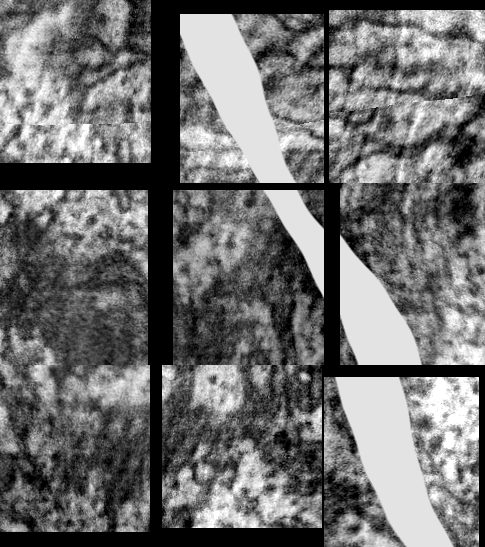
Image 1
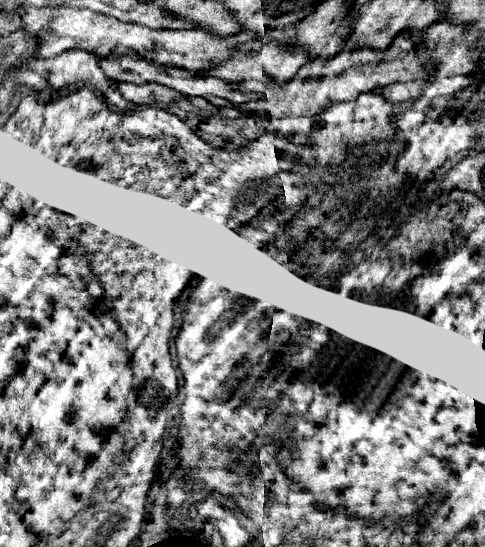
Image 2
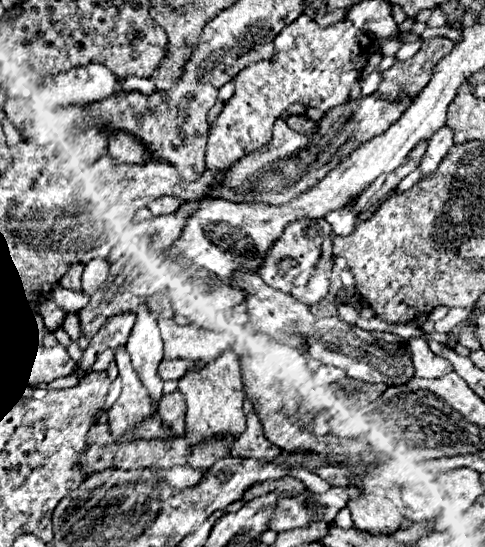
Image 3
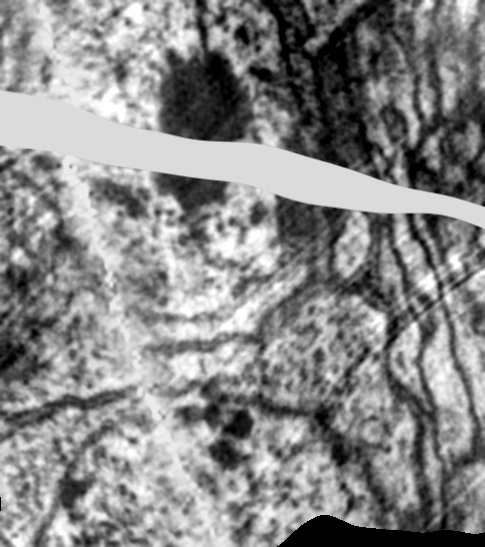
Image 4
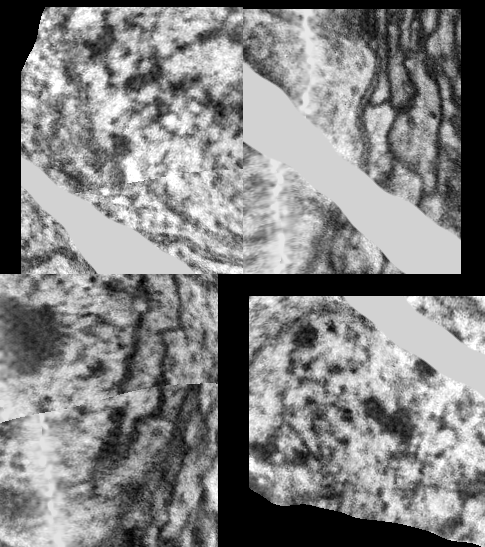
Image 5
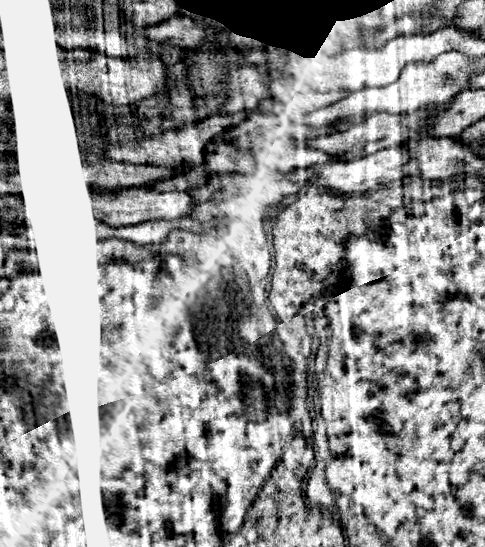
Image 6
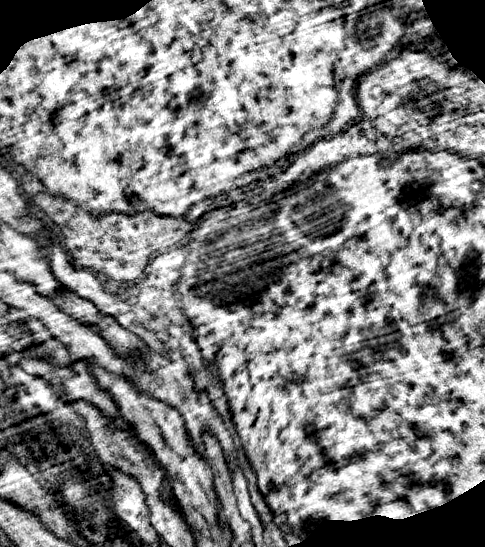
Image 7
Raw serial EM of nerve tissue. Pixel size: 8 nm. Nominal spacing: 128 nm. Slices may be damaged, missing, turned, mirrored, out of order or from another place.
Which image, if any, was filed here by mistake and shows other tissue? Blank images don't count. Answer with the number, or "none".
3

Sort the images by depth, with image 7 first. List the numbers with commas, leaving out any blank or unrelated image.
7, 6, 5, 4, 2, 1

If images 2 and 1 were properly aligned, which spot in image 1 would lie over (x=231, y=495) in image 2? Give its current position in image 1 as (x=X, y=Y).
(x=232, y=491)

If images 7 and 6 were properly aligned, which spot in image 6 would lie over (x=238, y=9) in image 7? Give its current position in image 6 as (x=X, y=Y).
(x=461, y=445)

